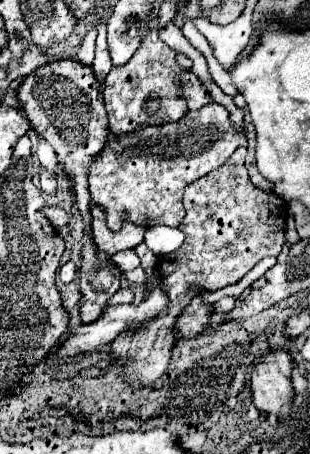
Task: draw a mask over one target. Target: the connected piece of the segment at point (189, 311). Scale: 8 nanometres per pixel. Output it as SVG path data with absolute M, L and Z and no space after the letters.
M196 296L184 308L184 312L176 318L176 324L174 324L176 338L192 338L192 336L198 336L206 328L208 318L210 318L210 312L212 312L212 306L202 304L200 296Z

